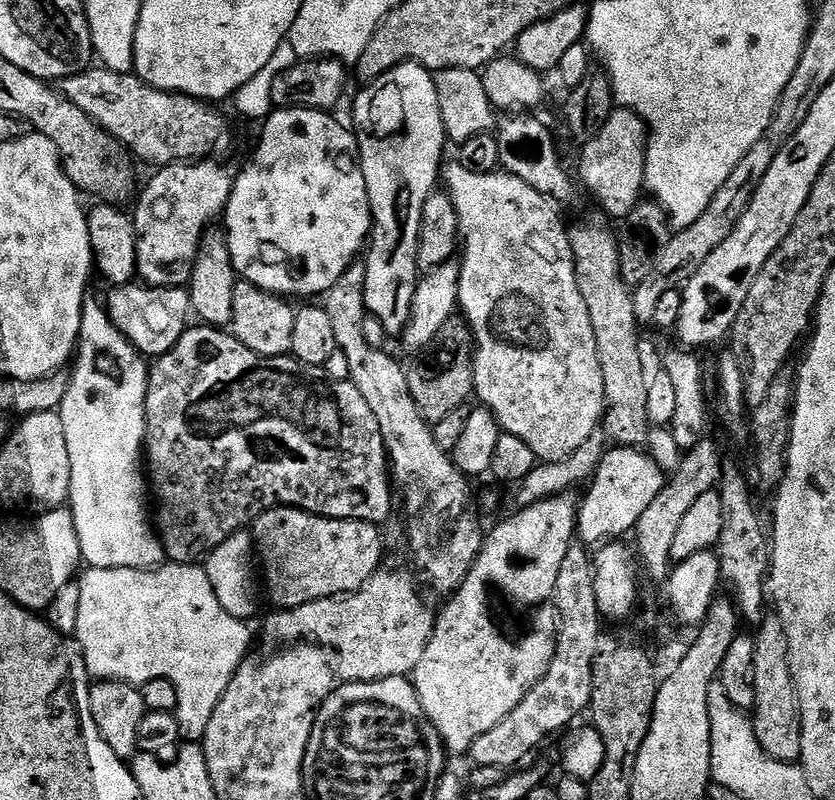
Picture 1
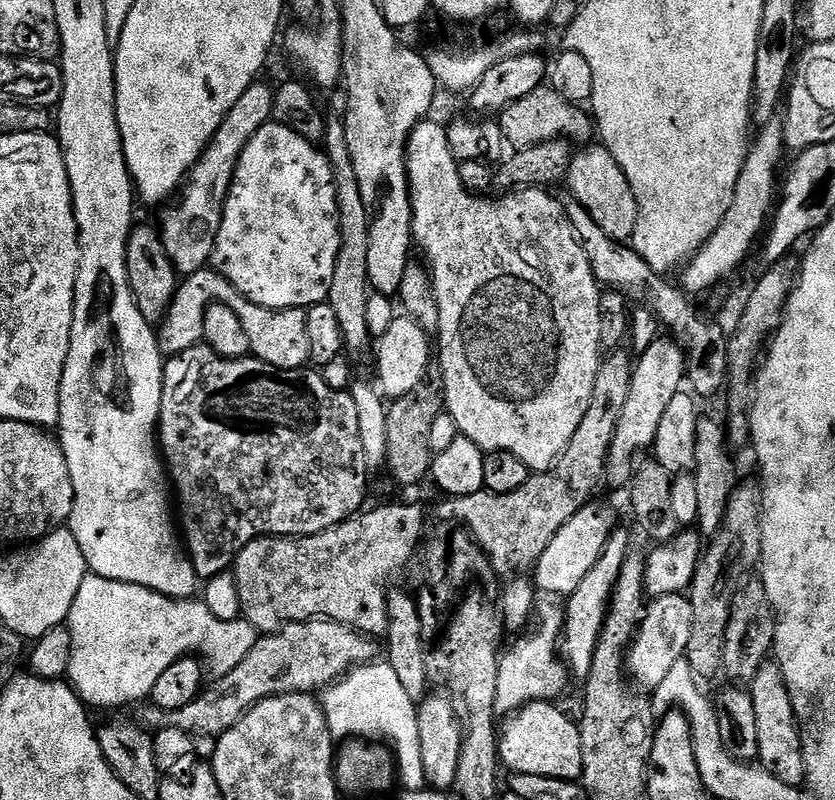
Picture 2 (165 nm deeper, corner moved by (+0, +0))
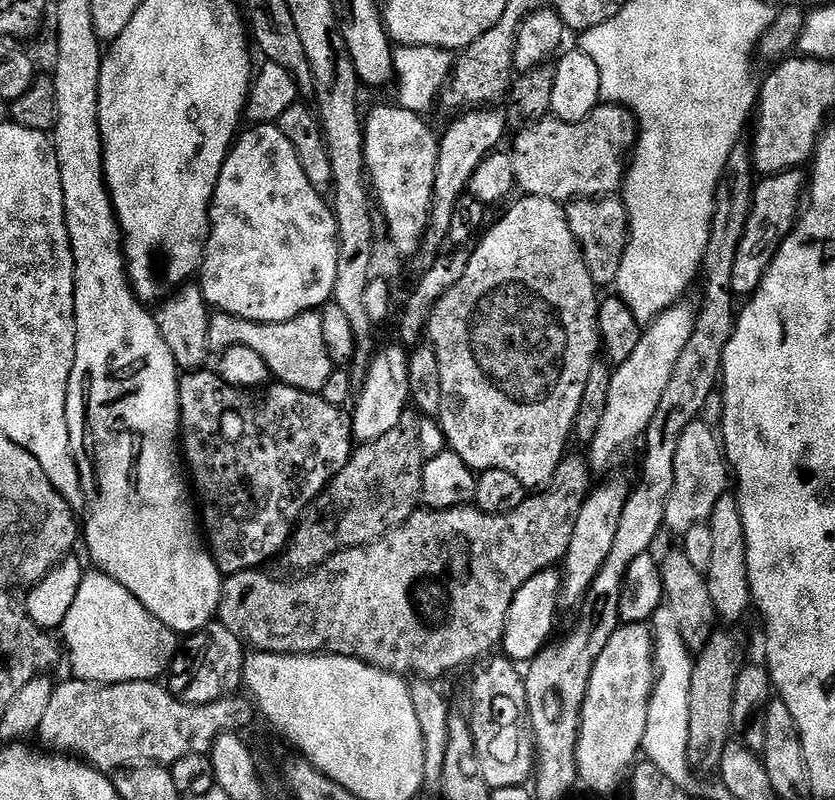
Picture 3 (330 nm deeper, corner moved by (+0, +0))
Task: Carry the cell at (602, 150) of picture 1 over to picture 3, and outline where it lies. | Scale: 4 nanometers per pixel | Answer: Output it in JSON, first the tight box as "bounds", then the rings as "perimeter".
{"bounds":[567,198,628,286],"perimeter":[[[581,198],[567,205],[568,221],[574,238],[580,244],[586,270],[597,286],[615,285],[622,266],[622,254],[628,245],[628,210],[620,198]]]}

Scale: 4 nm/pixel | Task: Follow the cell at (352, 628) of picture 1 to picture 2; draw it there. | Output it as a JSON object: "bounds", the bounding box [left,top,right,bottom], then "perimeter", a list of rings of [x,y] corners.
{"bounds":[143,618,377,738],"perimeter":[[[321,618],[286,624],[276,632],[261,635],[254,650],[250,650],[250,654],[246,654],[246,658],[242,658],[242,662],[238,662],[234,670],[219,677],[213,688],[205,687],[194,698],[194,702],[173,712],[148,706],[143,723],[152,730],[181,728],[183,732],[192,733],[193,737],[215,738],[230,730],[230,726],[234,726],[238,718],[242,718],[244,713],[266,698],[281,696],[287,692],[312,694],[327,688],[329,684],[335,684],[353,668],[373,663],[377,659],[376,644],[373,637],[365,636],[355,628],[347,628],[336,620]]]}

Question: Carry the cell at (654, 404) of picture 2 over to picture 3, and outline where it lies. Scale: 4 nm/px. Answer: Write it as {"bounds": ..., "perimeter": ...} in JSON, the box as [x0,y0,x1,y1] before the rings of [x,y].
{"bounds":[562,475,630,605],"perimeter":[[[609,475],[605,484],[597,483],[588,494],[582,510],[576,519],[574,535],[570,538],[568,553],[562,561],[562,600],[565,605],[579,605],[590,590],[598,570],[602,570],[602,562],[606,562],[614,537],[618,534],[618,521],[622,518],[622,510],[626,510],[626,502],[630,491],[630,480],[624,476]]]}

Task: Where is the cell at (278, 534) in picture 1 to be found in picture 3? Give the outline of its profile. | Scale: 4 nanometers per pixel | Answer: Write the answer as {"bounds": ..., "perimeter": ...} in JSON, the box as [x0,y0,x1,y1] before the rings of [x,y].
{"bounds":[219,455,594,682],"perimeter":[[[565,455],[564,461],[558,466],[558,470],[547,488],[539,494],[529,495],[528,499],[522,502],[522,506],[518,506],[518,510],[514,510],[508,516],[485,514],[481,508],[475,506],[438,510],[437,512],[417,510],[402,528],[395,528],[394,531],[386,533],[372,544],[364,544],[361,548],[347,548],[341,552],[335,552],[319,568],[313,568],[311,572],[301,575],[299,578],[292,578],[296,580],[279,580],[278,577],[264,572],[268,570],[260,568],[251,568],[227,577],[220,590],[219,623],[224,624],[226,630],[230,630],[230,634],[237,636],[241,644],[257,652],[277,652],[279,656],[306,656],[309,654],[345,656],[361,660],[363,664],[369,664],[383,672],[392,672],[401,678],[416,677],[436,682],[439,681],[439,676],[444,676],[447,672],[462,667],[463,664],[473,663],[472,665],[475,665],[477,661],[487,657],[493,651],[491,648],[495,644],[497,647],[503,641],[506,614],[510,614],[514,594],[518,594],[518,590],[522,590],[522,586],[526,586],[526,582],[530,582],[530,578],[534,578],[534,574],[555,569],[563,561],[564,555],[568,553],[576,519],[585,500],[588,499],[589,492],[594,487],[594,473],[587,459],[583,455],[572,455]]]}

